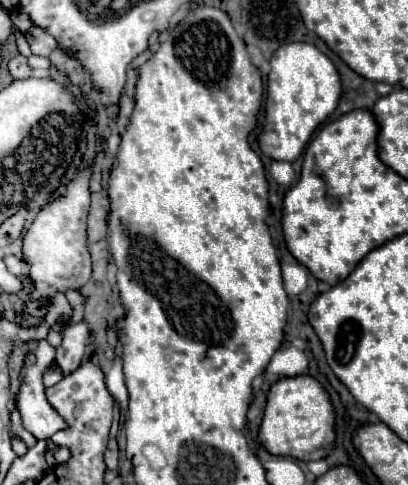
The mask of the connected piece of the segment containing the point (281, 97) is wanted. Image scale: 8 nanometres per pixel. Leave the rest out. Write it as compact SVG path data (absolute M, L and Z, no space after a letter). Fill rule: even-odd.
M288 43L278 47L270 59L272 69L266 83L264 125L258 147L276 161L296 161L318 125L336 109L342 87L334 63L310 43Z

